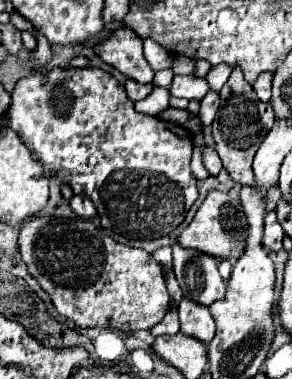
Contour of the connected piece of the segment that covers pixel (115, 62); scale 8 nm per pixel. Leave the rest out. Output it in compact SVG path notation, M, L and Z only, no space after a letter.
M131 28L115 30L111 38L95 46L95 52L103 62L115 66L127 78L137 80L141 84L153 82L155 72L149 68L143 56L143 40L133 34Z

